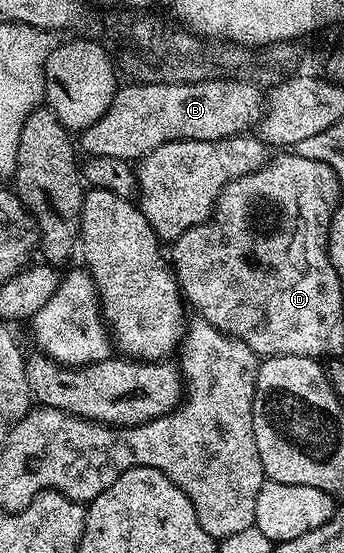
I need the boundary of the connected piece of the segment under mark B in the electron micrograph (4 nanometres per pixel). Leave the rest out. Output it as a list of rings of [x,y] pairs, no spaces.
[[[219,79],[180,84],[138,82],[128,88],[120,87],[105,114],[82,129],[78,147],[82,151],[84,148],[87,156],[138,162],[171,140],[224,140],[250,133],[263,119],[264,89],[250,80]]]

